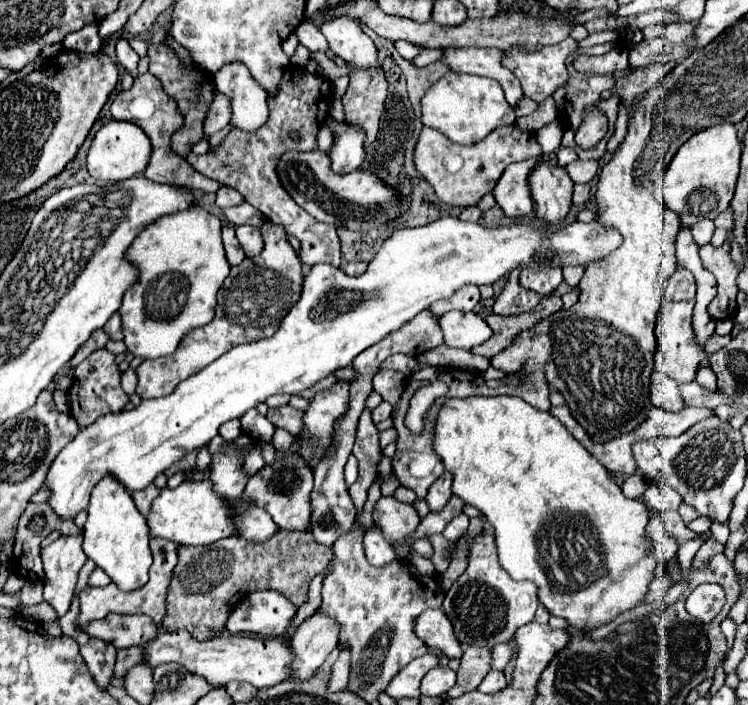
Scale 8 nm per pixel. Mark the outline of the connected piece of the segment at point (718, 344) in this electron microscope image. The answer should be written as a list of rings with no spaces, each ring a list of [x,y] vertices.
[[[712,334],[708,340],[706,340],[706,344],[704,344],[704,352],[706,354],[712,354],[712,352],[716,352],[718,348],[724,348],[726,344],[730,342],[730,336],[726,334],[726,336],[720,336],[720,334]]]

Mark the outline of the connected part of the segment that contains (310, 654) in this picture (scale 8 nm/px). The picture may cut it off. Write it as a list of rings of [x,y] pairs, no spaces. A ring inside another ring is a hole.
[[[322,612],[310,616],[292,638],[292,654],[296,660],[292,660],[292,676],[288,680],[310,680],[326,656],[338,646],[338,632],[340,626],[336,626],[334,618]]]

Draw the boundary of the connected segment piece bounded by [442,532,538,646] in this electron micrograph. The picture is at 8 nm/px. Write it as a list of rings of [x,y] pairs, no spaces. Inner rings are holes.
[[[490,532],[474,538],[470,546],[470,562],[466,572],[452,584],[444,598],[444,612],[452,620],[462,644],[496,646],[510,642],[514,632],[534,620],[538,608],[538,588],[532,582],[512,580],[498,564],[494,536]]]

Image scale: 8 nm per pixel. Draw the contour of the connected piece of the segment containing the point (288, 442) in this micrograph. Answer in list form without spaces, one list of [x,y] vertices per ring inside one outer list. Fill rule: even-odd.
[[[276,428],[273,434],[273,446],[276,450],[287,450],[294,442],[294,437],[282,428]]]

